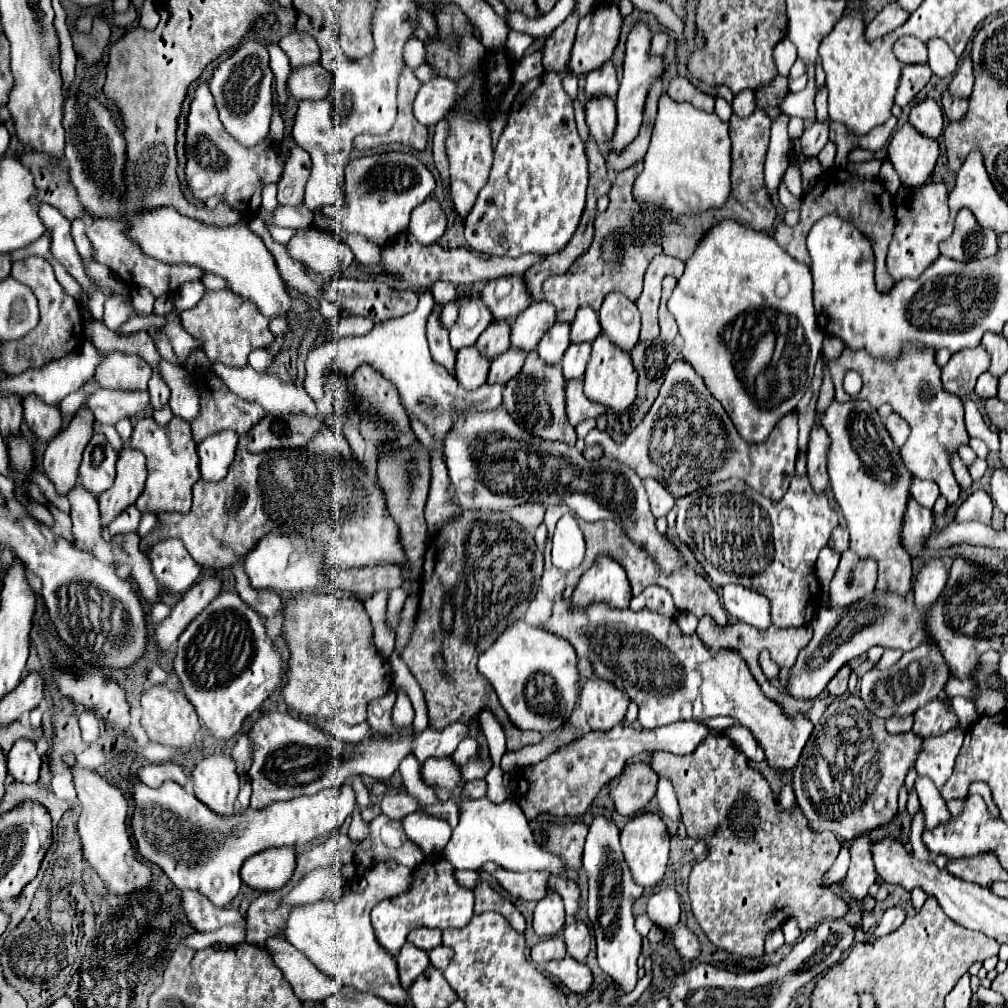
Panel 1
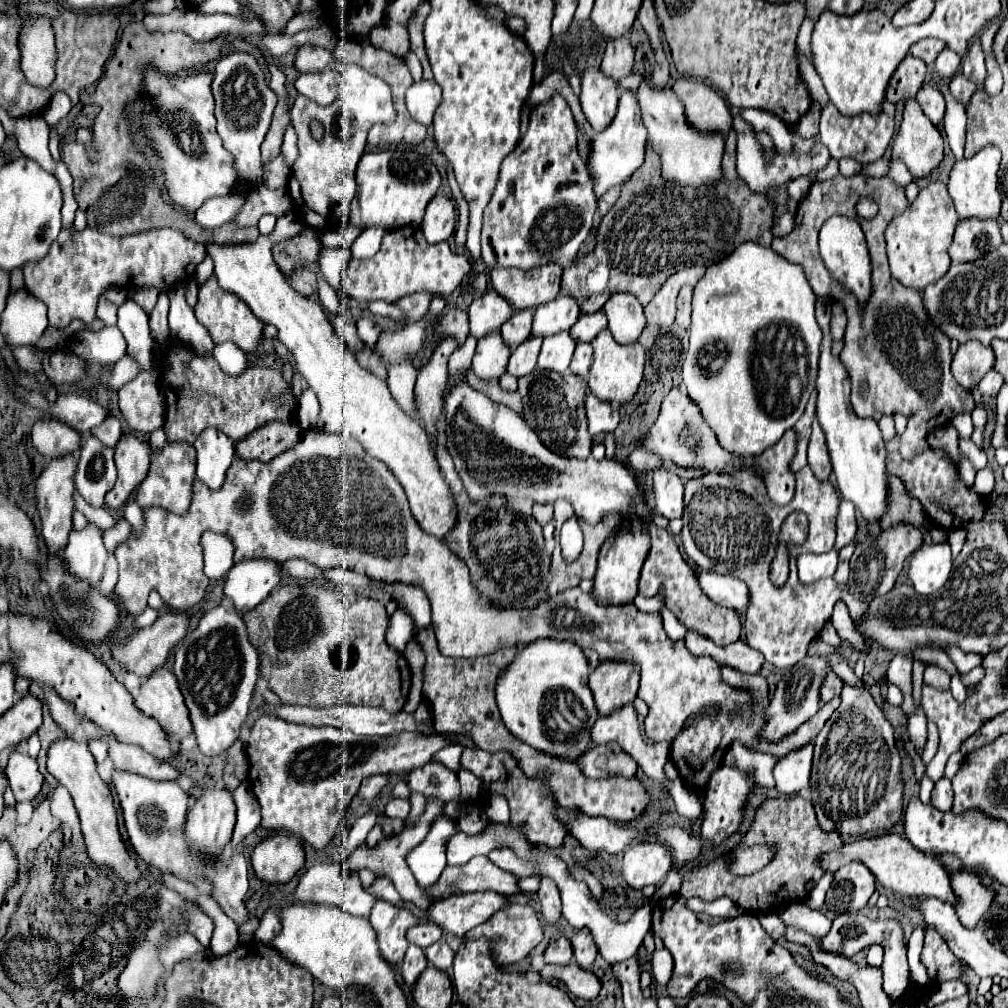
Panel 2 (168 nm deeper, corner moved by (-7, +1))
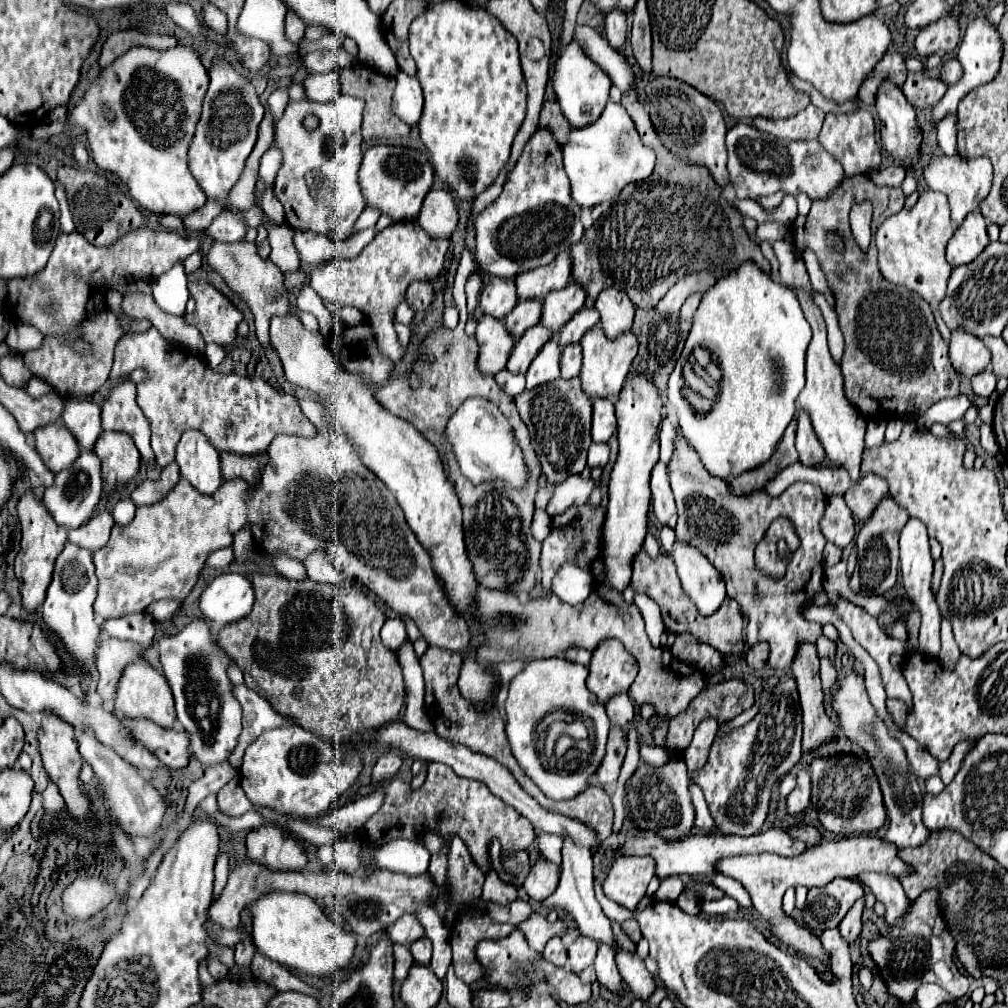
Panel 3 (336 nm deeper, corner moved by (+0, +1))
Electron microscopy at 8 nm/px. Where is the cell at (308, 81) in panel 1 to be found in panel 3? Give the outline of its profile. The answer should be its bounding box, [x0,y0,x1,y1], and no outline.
[304,71,340,103]

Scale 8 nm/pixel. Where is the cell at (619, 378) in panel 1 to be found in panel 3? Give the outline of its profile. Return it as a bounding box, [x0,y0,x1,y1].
[580,325,638,399]

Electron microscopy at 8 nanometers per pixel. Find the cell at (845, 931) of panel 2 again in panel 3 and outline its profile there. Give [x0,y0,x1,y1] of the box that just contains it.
[838,897,864,943]

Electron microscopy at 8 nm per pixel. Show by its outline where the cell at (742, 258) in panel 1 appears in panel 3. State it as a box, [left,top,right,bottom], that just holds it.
[668,261,810,477]

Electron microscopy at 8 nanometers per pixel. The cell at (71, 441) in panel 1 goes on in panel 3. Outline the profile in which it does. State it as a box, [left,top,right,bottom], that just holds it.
[16,491,66,613]

